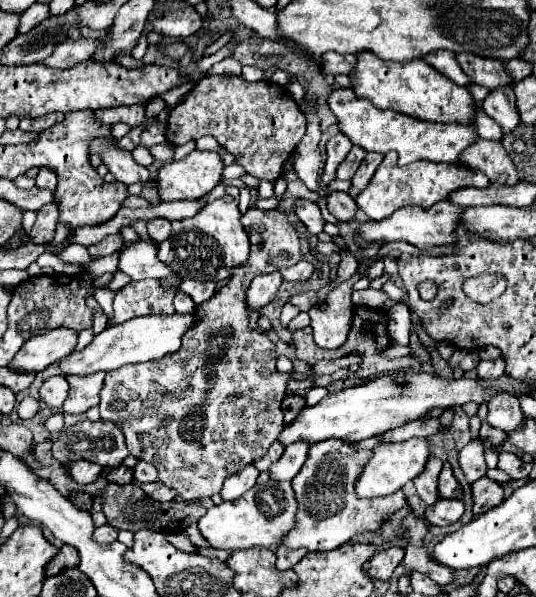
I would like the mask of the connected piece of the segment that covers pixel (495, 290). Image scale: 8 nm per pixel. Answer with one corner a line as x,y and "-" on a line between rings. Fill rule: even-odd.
483,274
473,280
467,280
465,294
475,302
491,302
505,290
505,280
499,274

